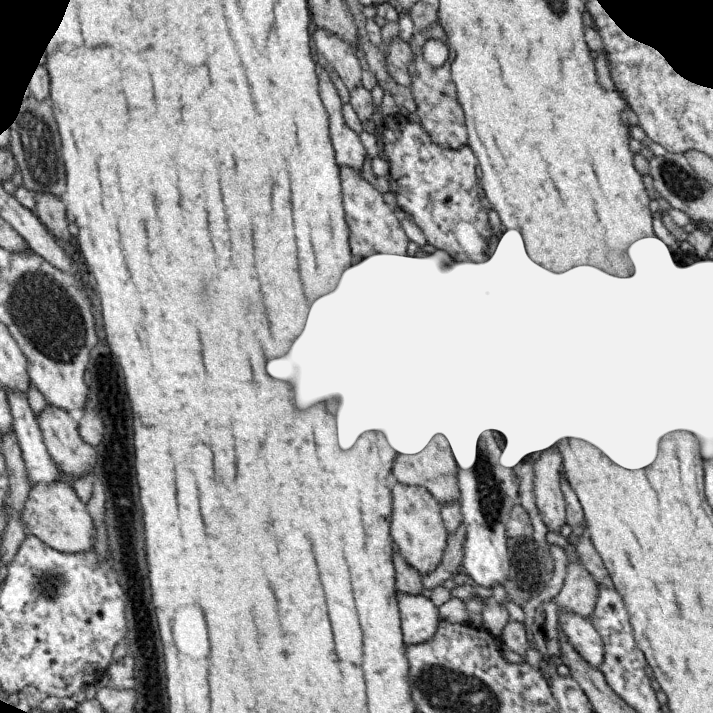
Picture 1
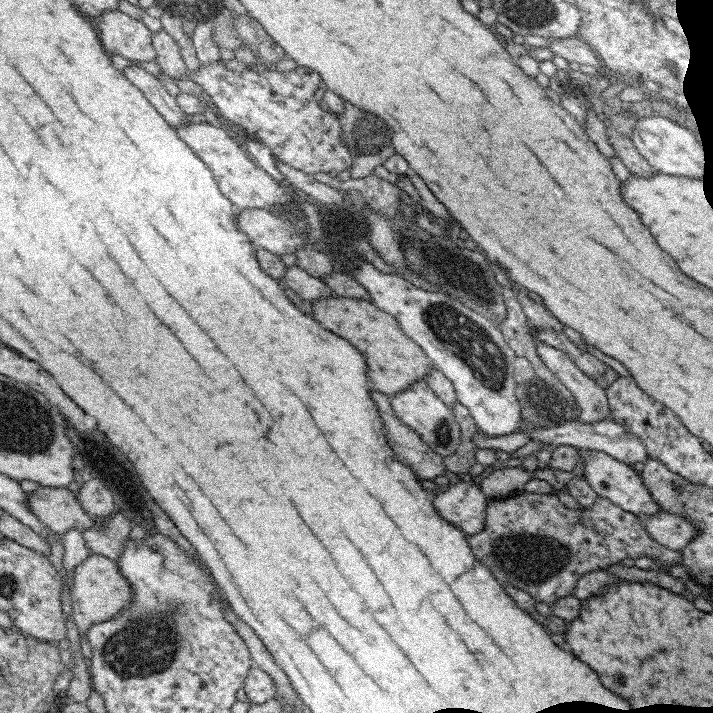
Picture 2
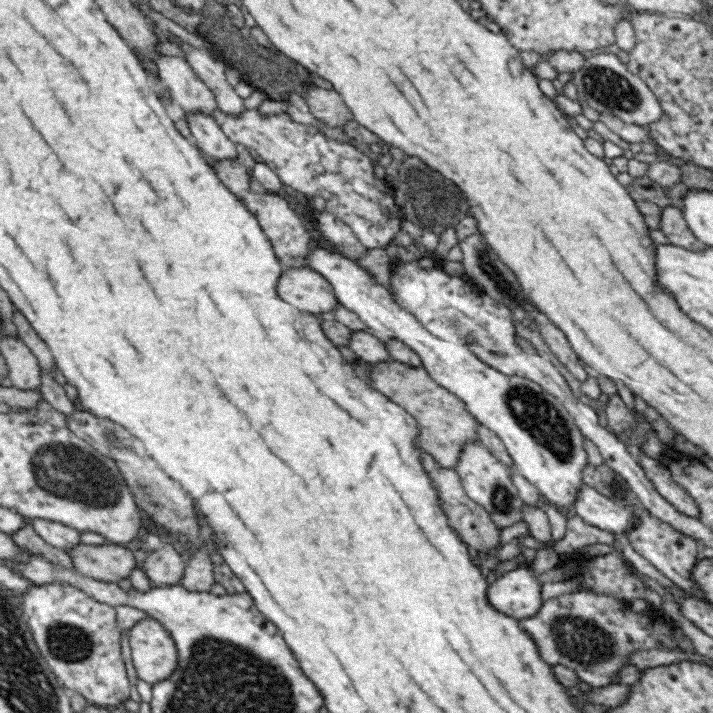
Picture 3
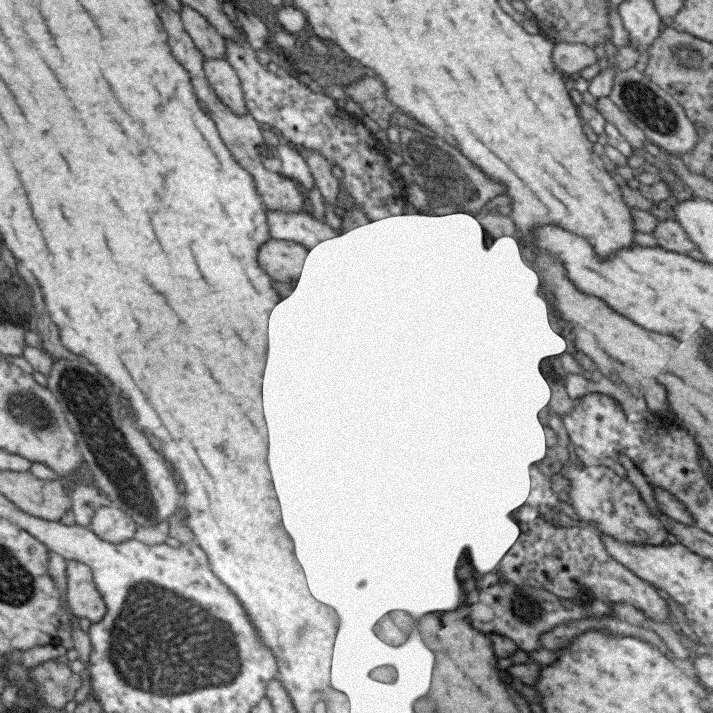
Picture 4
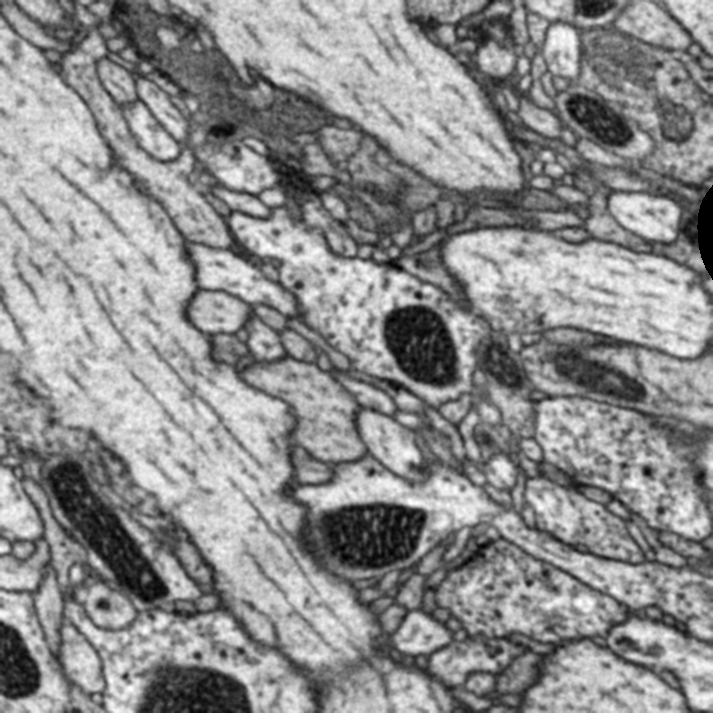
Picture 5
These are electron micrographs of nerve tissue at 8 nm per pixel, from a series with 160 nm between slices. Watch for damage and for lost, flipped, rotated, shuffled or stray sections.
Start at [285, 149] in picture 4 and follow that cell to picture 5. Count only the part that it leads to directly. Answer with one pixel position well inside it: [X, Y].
[389, 325]

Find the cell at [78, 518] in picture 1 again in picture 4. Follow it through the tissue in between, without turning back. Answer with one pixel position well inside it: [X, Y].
[84, 600]

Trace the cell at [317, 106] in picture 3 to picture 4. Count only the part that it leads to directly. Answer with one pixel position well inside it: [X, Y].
[369, 93]

